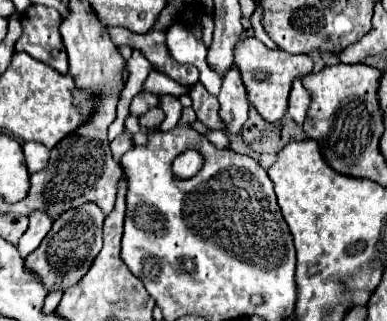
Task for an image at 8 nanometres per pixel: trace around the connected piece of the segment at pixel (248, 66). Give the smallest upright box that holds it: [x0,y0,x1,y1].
[234,37,312,123]

